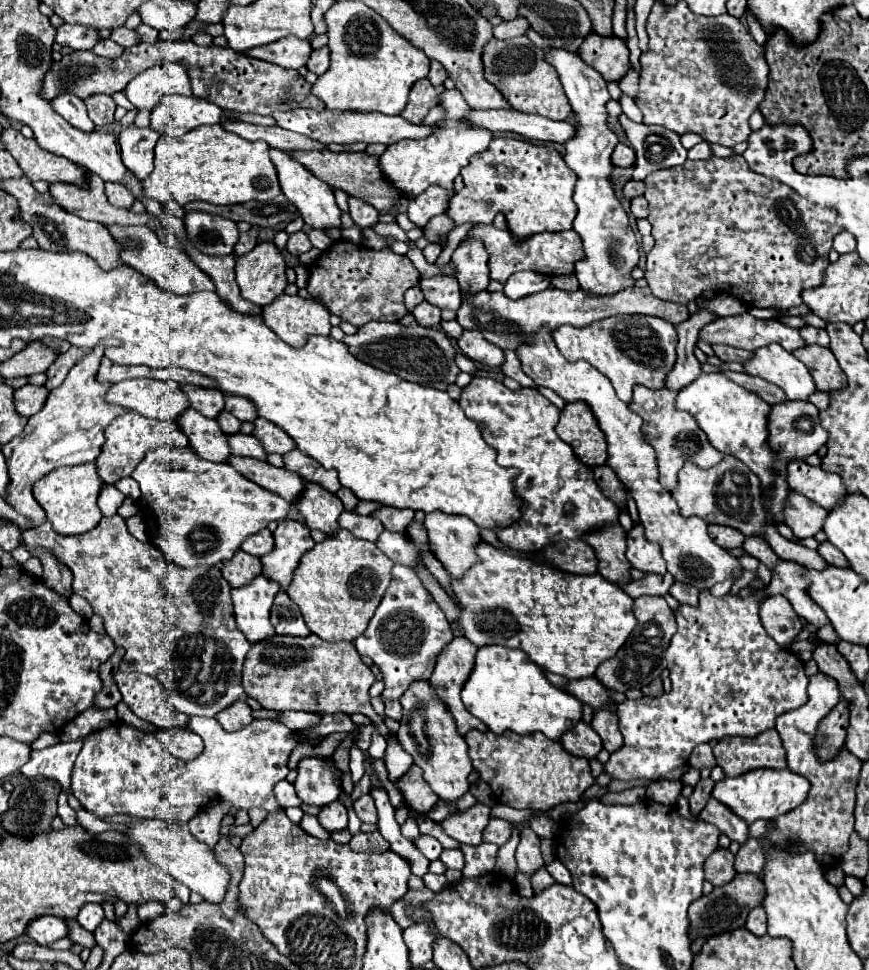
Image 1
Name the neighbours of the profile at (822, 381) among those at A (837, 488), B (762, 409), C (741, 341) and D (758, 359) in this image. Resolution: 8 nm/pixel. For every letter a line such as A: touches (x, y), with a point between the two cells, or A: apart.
A: apart
B: apart
C: touches (798, 348)
D: touches (806, 368)

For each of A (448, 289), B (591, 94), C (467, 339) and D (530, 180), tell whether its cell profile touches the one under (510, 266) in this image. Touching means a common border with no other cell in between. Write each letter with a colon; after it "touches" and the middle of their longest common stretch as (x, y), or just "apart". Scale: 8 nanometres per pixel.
A: apart
B: touches (582, 246)
C: apart
D: touches (513, 234)

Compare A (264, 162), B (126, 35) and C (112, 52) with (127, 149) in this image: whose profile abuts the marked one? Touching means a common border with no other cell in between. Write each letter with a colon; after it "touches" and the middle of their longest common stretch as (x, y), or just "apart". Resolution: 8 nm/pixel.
A: touches (153, 157)
B: apart
C: apart

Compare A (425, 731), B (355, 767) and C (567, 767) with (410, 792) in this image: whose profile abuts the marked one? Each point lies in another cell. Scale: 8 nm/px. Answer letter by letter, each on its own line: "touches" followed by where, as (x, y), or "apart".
A: touches (426, 781)
B: apart
C: apart

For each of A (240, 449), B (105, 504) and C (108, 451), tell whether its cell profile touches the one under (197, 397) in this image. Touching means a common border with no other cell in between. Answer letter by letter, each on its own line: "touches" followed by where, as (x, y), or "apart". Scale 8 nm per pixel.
A: apart
B: apart
C: apart

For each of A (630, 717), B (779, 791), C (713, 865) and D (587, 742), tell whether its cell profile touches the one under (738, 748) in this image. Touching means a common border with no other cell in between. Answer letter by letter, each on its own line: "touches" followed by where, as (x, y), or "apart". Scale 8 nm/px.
A: touches (745, 736)
B: touches (754, 769)
C: apart
D: apart

